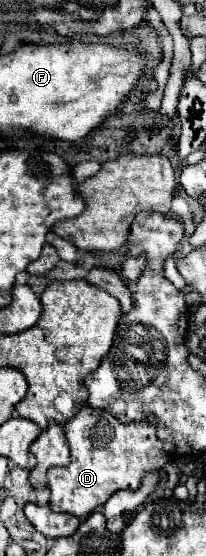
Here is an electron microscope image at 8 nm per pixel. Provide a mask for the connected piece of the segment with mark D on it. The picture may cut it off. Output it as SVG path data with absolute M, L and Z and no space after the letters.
M84 405L78 415L64 425L64 429L72 463L68 467L52 467L48 471L48 487L52 491L50 509L64 511L80 519L86 519L102 507L112 493L120 489L136 491L146 473L160 471L170 459L162 447L162 441L158 441L154 417L138 423L120 423L106 411Z

